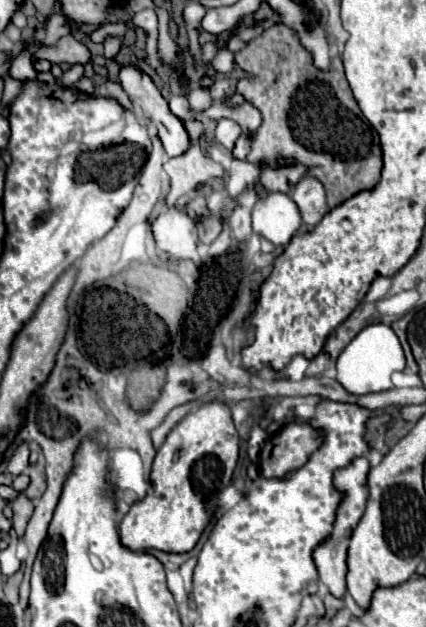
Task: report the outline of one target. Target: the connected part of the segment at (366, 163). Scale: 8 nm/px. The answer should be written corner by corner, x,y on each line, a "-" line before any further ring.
274,24
272,28
264,30
240,52
256,52
242,58
242,68
256,68
256,74
252,78
240,80
238,92
262,114
262,124
252,134
252,146
246,156
248,162
272,166
278,160
292,158
292,162
304,164
308,168
306,176
312,176
322,182
326,190
326,204
330,210
358,192
372,190
380,182
382,172
380,138
374,136
368,120
360,112
350,92
340,56
332,58
332,66
328,70
316,68
312,62
312,54
304,50
304,46
300,46
300,38
296,38
296,34
292,34
292,30
288,30
288,26
284,24

